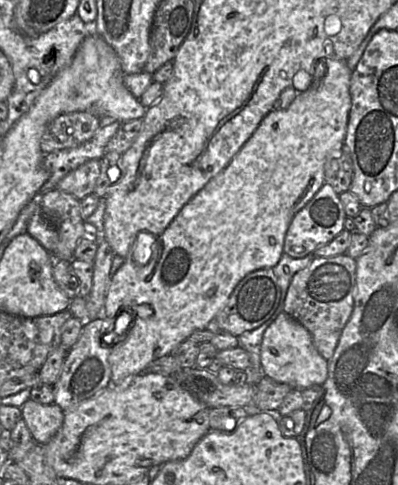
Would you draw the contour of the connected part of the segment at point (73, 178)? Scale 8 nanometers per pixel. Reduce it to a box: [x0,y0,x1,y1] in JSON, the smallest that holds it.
[57,159,100,200]

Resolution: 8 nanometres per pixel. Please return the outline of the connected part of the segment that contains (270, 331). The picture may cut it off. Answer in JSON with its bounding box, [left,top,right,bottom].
[260,311,328,389]

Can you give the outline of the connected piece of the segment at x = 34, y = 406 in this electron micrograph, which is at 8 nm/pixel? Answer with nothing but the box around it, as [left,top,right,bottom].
[21,399,64,444]

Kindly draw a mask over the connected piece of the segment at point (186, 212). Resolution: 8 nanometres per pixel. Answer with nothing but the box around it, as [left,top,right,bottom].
[104,58,352,385]

